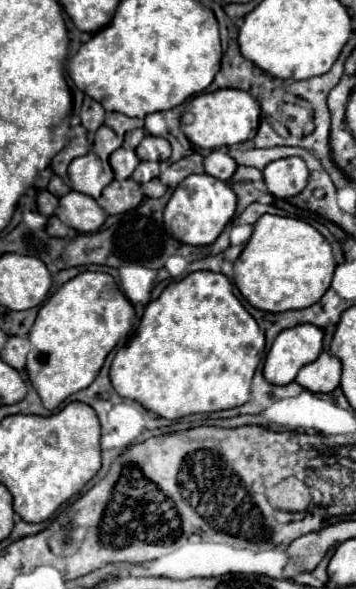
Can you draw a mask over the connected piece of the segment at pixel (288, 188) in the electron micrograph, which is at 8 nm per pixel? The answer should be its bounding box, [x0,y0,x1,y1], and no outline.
[263,157,309,199]

